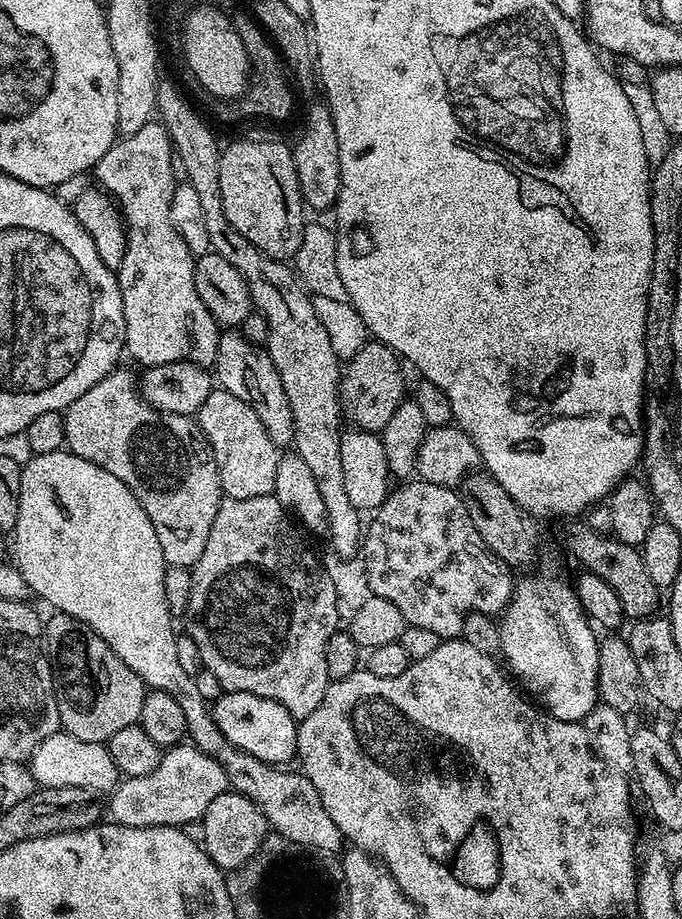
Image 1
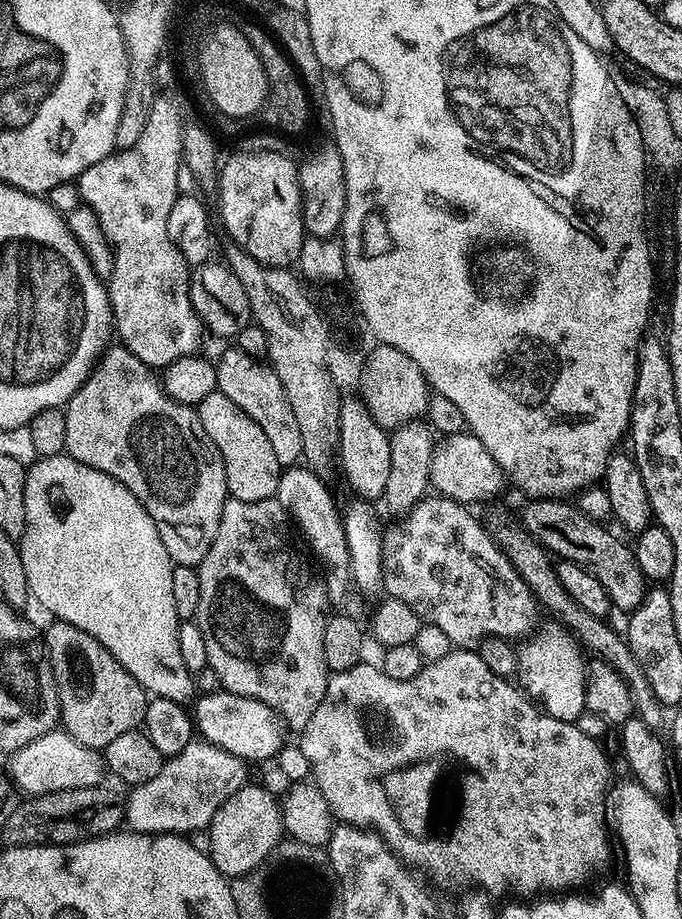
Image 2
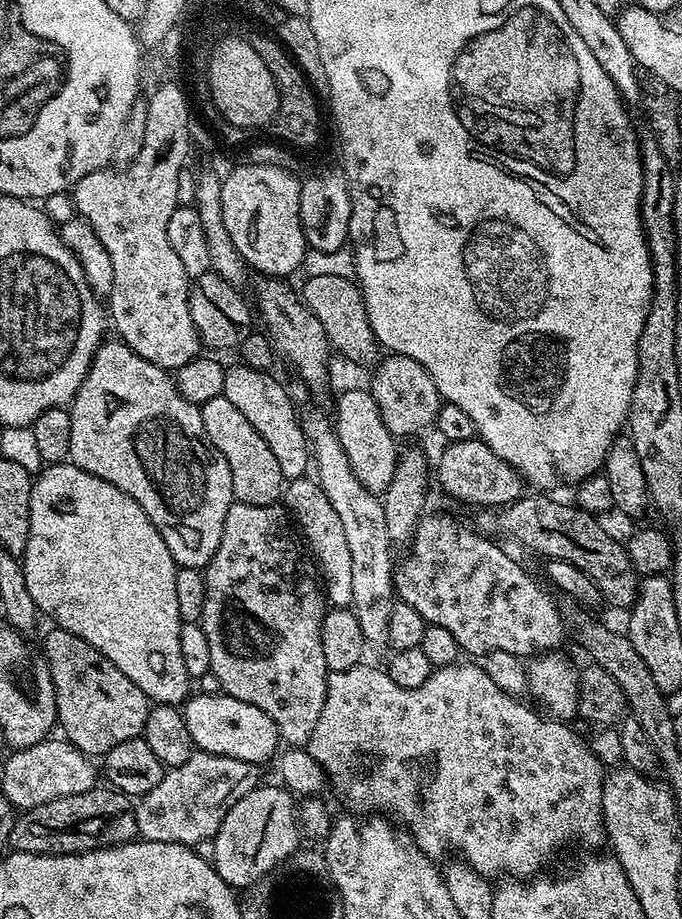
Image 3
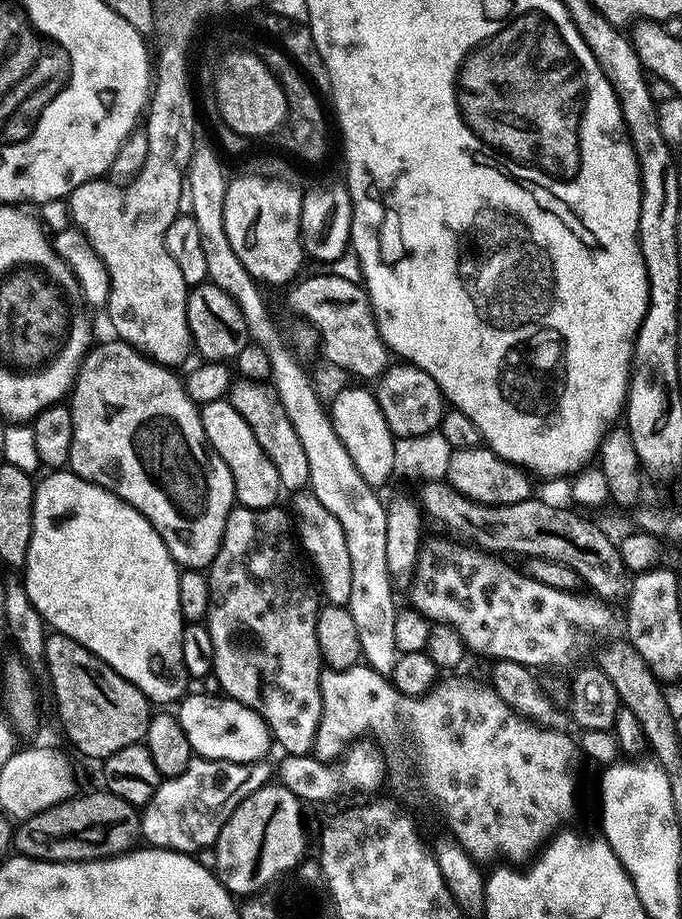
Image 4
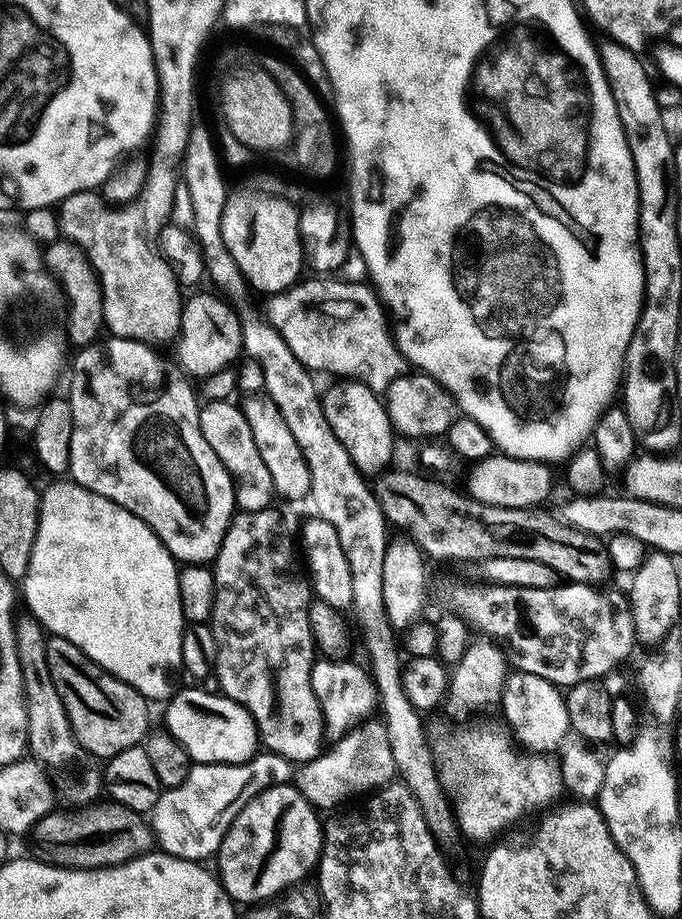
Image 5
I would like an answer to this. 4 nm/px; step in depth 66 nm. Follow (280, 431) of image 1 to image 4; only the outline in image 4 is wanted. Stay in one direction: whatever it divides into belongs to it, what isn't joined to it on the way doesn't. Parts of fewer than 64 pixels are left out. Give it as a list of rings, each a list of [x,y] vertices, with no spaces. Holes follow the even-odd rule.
[[[237,379],[232,385],[230,402],[234,410],[238,410],[242,418],[246,418],[250,430],[254,430],[254,438],[258,438],[258,446],[266,450],[266,458],[270,458],[270,462],[274,464],[274,470],[278,472],[281,489],[303,489],[308,484],[310,462],[306,462],[306,450],[302,450],[302,441],[298,438],[290,418],[286,418],[286,410],[271,383],[259,384]]]

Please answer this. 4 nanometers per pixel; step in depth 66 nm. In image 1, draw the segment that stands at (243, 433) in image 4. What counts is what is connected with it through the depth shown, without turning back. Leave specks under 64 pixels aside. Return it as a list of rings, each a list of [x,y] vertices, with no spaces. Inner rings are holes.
[[[216,386],[213,387],[210,398],[202,402],[194,419],[200,425],[201,436],[208,442],[208,449],[212,451],[212,460],[220,479],[220,490],[227,499],[273,495],[281,453],[276,444],[270,442],[270,434],[266,434],[266,426],[262,426],[258,414],[254,414],[254,410],[246,406],[246,402],[241,402],[239,398],[234,398],[234,394]]]

